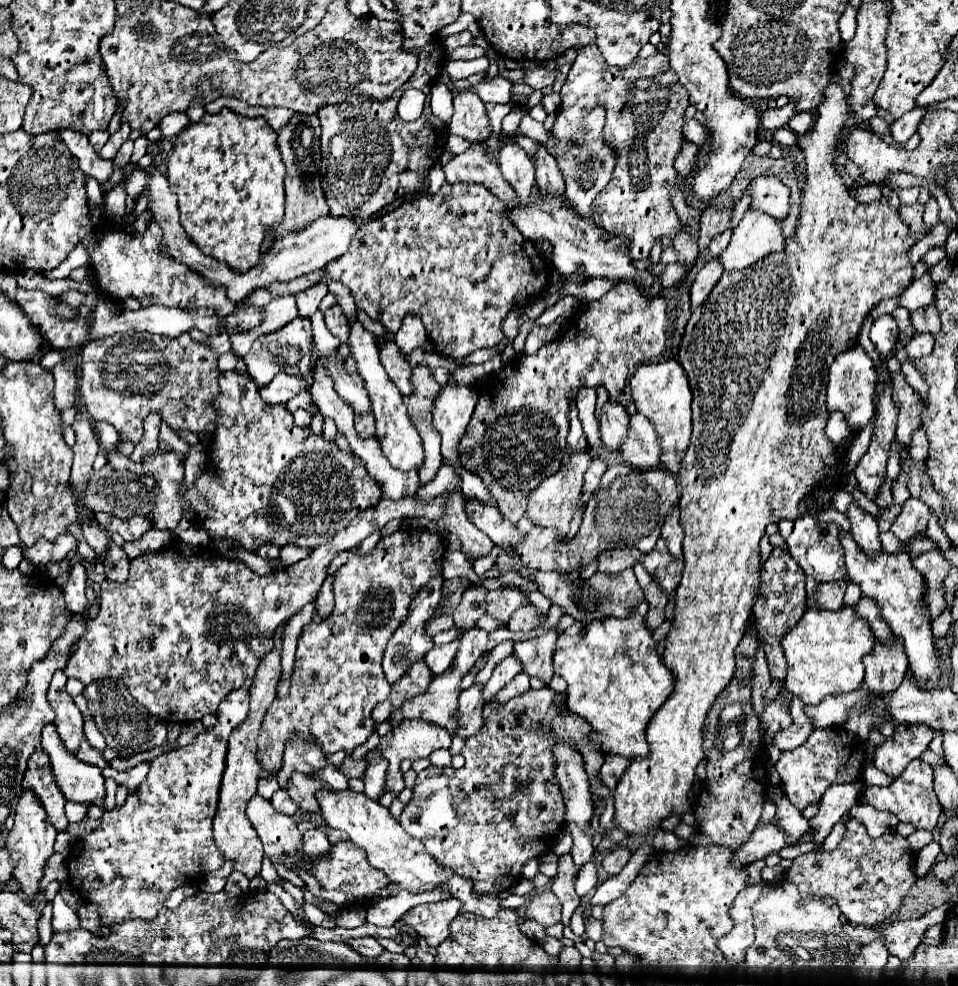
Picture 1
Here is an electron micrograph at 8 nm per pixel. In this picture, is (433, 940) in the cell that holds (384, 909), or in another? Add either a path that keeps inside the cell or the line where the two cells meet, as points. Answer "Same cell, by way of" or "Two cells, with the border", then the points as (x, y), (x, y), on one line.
Two cells, with the border (401, 919), (401, 916), (403, 916), (403, 914), (406, 914), (409, 910), (412, 910), (415, 906), (443, 901), (449, 898)

